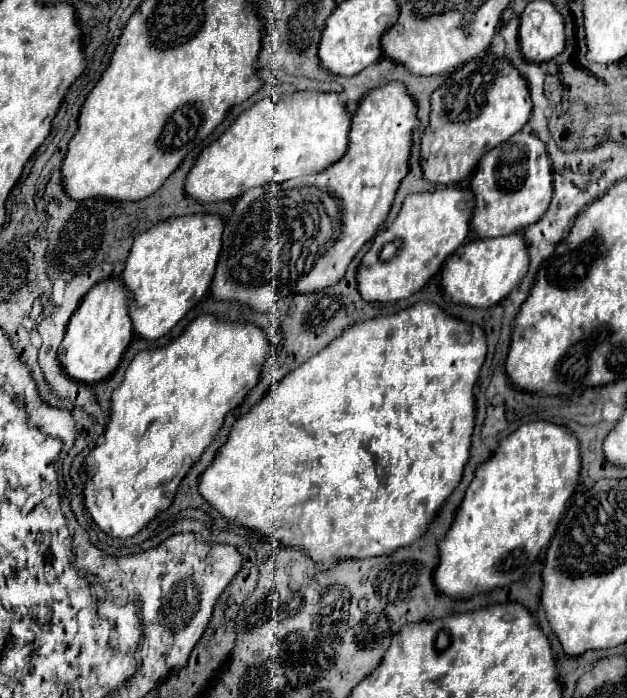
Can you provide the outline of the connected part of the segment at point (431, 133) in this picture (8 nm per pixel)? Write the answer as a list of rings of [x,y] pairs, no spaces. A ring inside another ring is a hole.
[[[486,53],[450,75],[450,79],[432,93],[430,125],[422,137],[420,165],[424,179],[436,185],[464,181],[478,165],[484,153],[518,133],[532,115],[528,81],[510,63],[510,59]]]

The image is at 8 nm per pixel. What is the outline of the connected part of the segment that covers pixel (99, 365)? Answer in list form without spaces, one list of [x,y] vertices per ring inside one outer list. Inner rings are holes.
[[[104,279],[86,293],[78,311],[72,315],[62,347],[58,349],[60,363],[72,379],[80,379],[82,383],[90,385],[110,377],[116,371],[122,353],[126,351],[134,335],[130,303],[132,295],[120,279]]]

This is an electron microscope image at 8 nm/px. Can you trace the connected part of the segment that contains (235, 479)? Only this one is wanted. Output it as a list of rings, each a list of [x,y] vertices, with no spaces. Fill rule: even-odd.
[[[420,301],[394,315],[354,323],[336,339],[336,343],[330,343],[330,347],[322,349],[318,355],[314,355],[304,365],[288,373],[280,383],[276,383],[276,387],[268,391],[268,395],[258,405],[254,405],[250,413],[246,413],[234,423],[226,445],[218,451],[212,467],[208,467],[200,477],[198,491],[226,519],[262,531],[274,543],[300,547],[320,565],[338,563],[342,559],[390,555],[396,549],[412,545],[418,537],[426,533],[438,509],[444,505],[454,487],[460,483],[462,469],[470,457],[470,445],[476,421],[474,385],[480,367],[484,363],[484,357],[486,357],[484,331],[478,325],[470,325],[466,321],[448,315],[442,307],[430,301]]]

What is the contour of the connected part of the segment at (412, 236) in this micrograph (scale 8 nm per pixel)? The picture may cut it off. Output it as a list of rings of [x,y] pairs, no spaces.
[[[444,187],[436,191],[412,193],[404,199],[402,209],[394,223],[380,235],[374,237],[370,251],[364,255],[358,267],[358,291],[366,301],[400,301],[418,293],[442,267],[442,263],[468,239],[470,219],[474,213],[474,193],[462,187]]]

